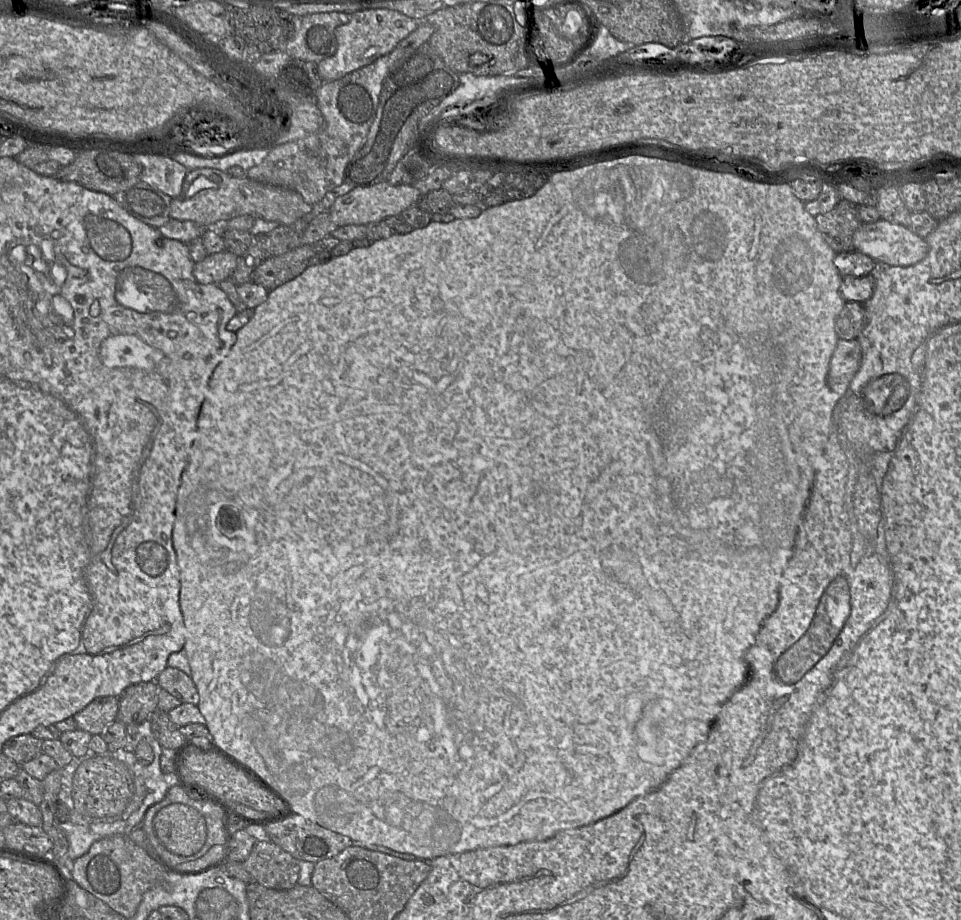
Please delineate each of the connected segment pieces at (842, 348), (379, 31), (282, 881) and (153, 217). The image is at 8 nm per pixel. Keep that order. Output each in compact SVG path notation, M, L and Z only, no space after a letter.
M840 339L831 360L829 382L841 399L846 395L861 363L862 348L859 339Z
M364 9L351 14L346 24L335 29L335 54L317 65L322 84L340 79L390 53L399 42L418 28L419 23L419 20L390 9Z
M270 840L257 841L243 866L264 887L289 890L298 885L299 860Z
M142 181L113 197L132 216L152 227L159 228L170 220L172 198Z

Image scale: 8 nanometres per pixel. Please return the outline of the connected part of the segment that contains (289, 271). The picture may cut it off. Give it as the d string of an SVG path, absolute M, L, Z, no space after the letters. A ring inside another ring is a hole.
M301 244L300 246L282 255L268 257L256 268L252 275L251 281L262 285L270 292L273 289L299 276L307 267L328 261L330 259L330 252L331 251L323 251L321 249L317 249L316 244Z

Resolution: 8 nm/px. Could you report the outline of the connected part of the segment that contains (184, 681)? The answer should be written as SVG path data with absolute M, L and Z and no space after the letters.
M167 666L157 677L160 688L167 690L177 697L182 703L198 705L200 697L198 689L191 675L184 671Z

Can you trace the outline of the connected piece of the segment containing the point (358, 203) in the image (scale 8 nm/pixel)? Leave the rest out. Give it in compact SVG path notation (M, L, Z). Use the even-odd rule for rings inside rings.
M383 181L370 186L356 186L348 193L338 196L328 212L337 226L368 225L388 216L400 216L407 208L417 205L421 196L419 189L413 185L393 185Z

